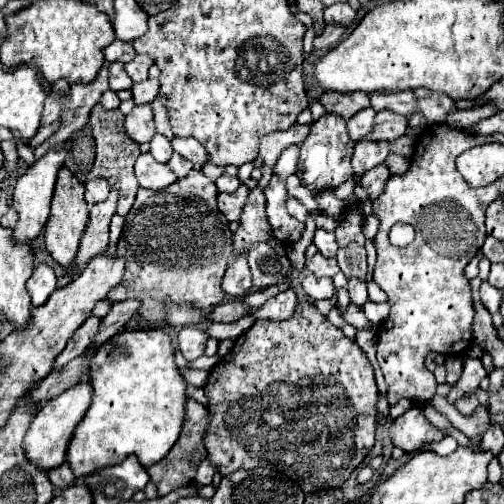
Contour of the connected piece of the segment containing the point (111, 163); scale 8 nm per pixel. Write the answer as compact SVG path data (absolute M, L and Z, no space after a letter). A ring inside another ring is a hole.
M101 105L93 107L91 121L89 121L89 125L93 129L93 137L95 137L96 154L93 169L87 173L87 181L101 177L107 183L111 183L109 187L119 193L117 215L127 215L131 211L135 195L139 191L139 183L133 173L133 163L137 161L141 151L139 151L139 143L133 143L133 139L129 139L129 135L125 133L123 121L125 121L125 115L119 109L105 111Z

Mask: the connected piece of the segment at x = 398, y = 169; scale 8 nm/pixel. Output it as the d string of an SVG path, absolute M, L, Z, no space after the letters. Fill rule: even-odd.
M389 154L387 166L389 168L390 174L403 174L409 168L410 161L405 157L398 156L397 154Z

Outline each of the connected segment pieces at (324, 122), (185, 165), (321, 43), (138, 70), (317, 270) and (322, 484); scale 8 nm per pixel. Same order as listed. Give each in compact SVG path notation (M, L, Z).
M325 113L321 119L311 123L311 133L305 139L305 143L301 145L299 167L297 167L301 185L305 185L311 193L319 193L319 191L335 189L337 185L351 179L353 177L353 167L351 167L353 147L355 147L355 143L347 135L345 119L341 119L339 115Z
M173 153L173 157L169 159L169 167L175 171L175 175L177 175L179 179L183 179L183 177L193 169L193 163L187 161L187 159L183 159L179 153Z
M325 25L325 31L323 31L319 37L315 37L313 47L315 47L317 51L331 49L331 47L343 37L343 33L345 33L345 27L339 27L339 25Z
M135 55L133 61L125 63L125 71L133 79L133 83L139 83L139 81L149 77L147 71L149 71L151 65L153 65L153 59L149 59L149 55Z
M315 253L315 257L305 261L305 269L313 273L315 277L335 277L339 273L337 259L325 259L321 253Z
M299 301L295 313L291 319L285 321L267 321L259 319L247 333L243 333L233 349L219 359L219 363L209 371L209 379L205 383L205 395L207 395L207 413L209 413L209 425L205 431L205 449L207 449L207 459L219 467L221 475L229 475L237 469L257 469L257 467L269 467L277 469L281 473L287 473L291 479L301 483L303 491L309 493L313 489L329 489L329 487L341 487L349 475L363 463L367 453L371 451L375 443L375 427L377 427L377 385L375 385L375 375L373 367L365 355L365 351L357 345L357 341L347 339L341 329L331 325L311 301Z

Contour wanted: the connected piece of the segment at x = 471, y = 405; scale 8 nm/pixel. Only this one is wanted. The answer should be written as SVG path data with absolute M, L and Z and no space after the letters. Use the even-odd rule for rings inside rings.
M471 393L471 395L463 395L463 397L457 399L457 403L455 403L455 409L457 409L461 415L465 415L465 417L471 417L477 407L479 407L479 401L477 401L477 397L475 397L473 393Z

